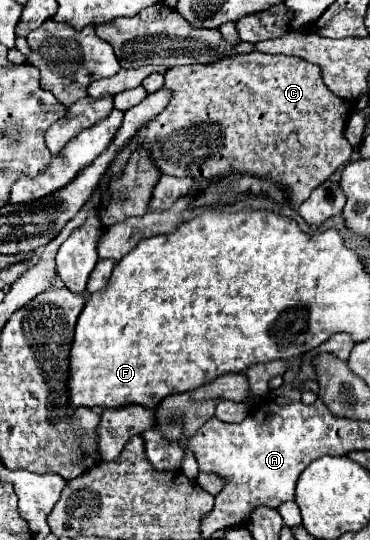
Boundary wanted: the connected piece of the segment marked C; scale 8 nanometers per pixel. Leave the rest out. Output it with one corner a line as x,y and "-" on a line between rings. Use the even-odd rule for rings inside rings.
250,51
212,65
172,67
166,73
164,87
172,91
172,101
164,113
140,129
132,143
118,153
110,165
110,171
118,173
128,161
128,155
144,143
150,147
158,169
166,175
192,177
198,185
202,185
218,175
236,171
250,173
282,185
290,197
290,203
300,207
310,197
312,189
326,181
340,165
348,163
352,155
352,145
344,137
344,127
354,103
328,91
320,75
320,67
308,63
306,59

